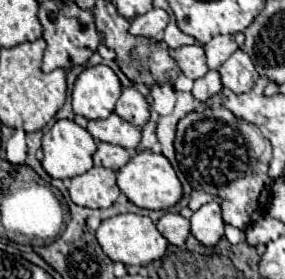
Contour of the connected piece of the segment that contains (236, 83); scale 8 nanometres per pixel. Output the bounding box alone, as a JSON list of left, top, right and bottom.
[219,49,259,93]

